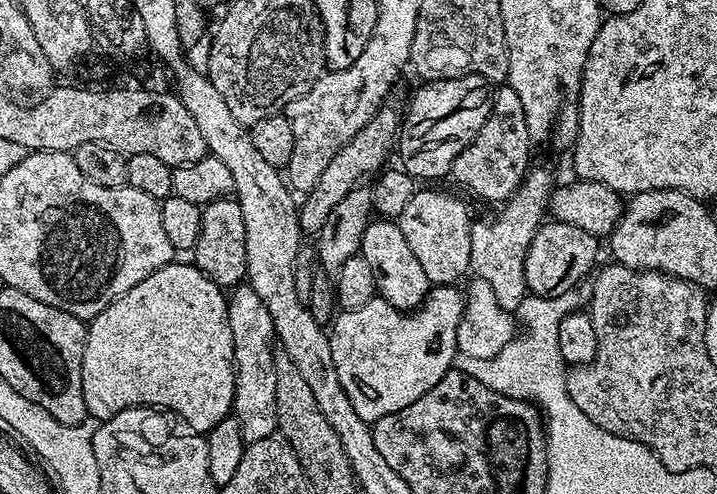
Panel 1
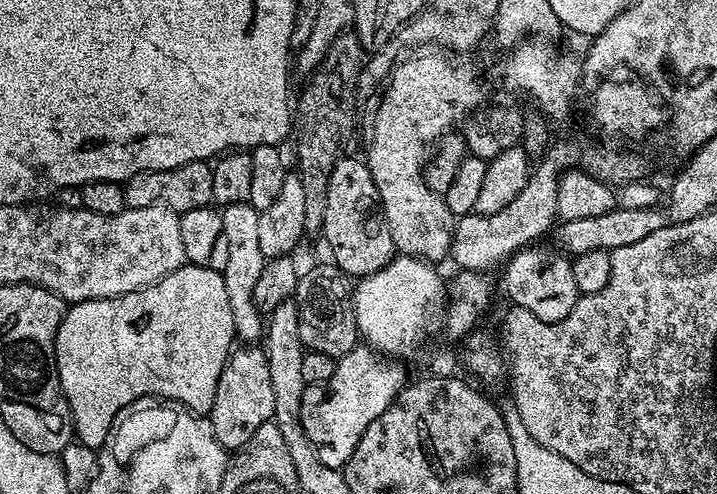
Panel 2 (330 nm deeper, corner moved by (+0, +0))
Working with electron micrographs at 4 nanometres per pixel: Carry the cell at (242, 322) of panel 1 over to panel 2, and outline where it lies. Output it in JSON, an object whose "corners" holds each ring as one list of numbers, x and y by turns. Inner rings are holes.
{"corners":[[226,204,220,212,222,230,226,230,226,242,230,245,230,255,226,261,226,270,222,273,226,282,226,294,230,298,230,310,234,314,236,335,241,341,256,342,263,337,266,327,265,317,254,306,254,285,258,274,262,274,266,258,258,246,258,218,260,213,255,206,246,204]]}

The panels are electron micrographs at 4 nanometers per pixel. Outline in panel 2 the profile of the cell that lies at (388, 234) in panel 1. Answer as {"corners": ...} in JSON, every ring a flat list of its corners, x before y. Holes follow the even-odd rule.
{"corners":[[345,154,336,163,334,170,330,170,323,238,332,251,331,263,341,268,349,278,374,274,392,260,394,249,390,230,384,221,384,213,380,211,378,190,363,159,355,160,351,154]]}

